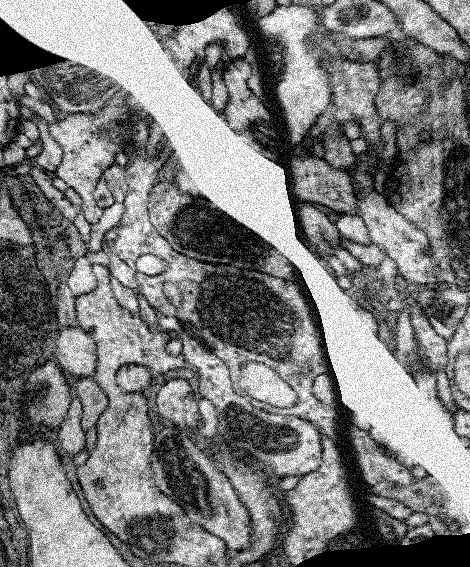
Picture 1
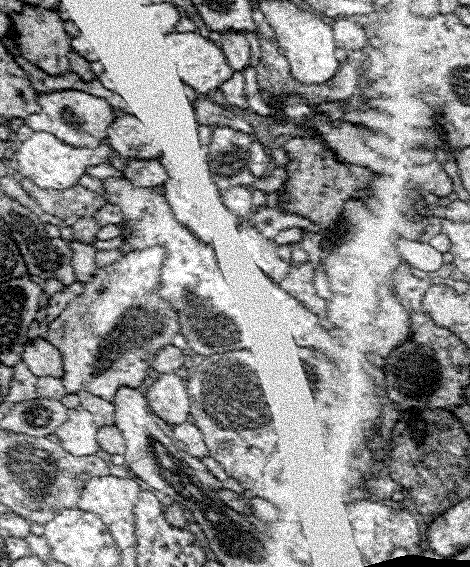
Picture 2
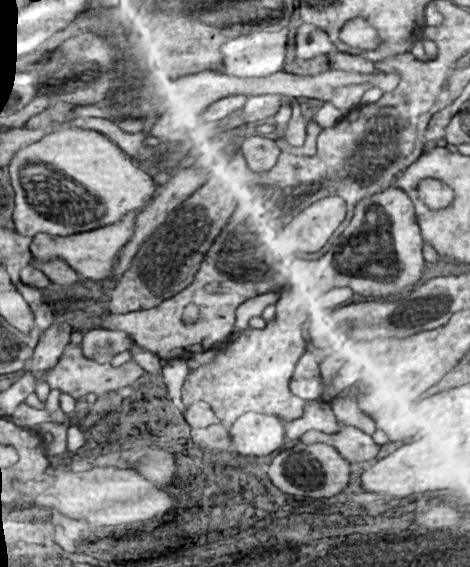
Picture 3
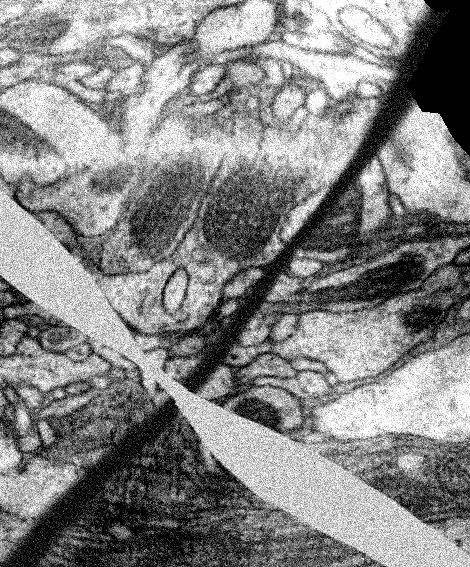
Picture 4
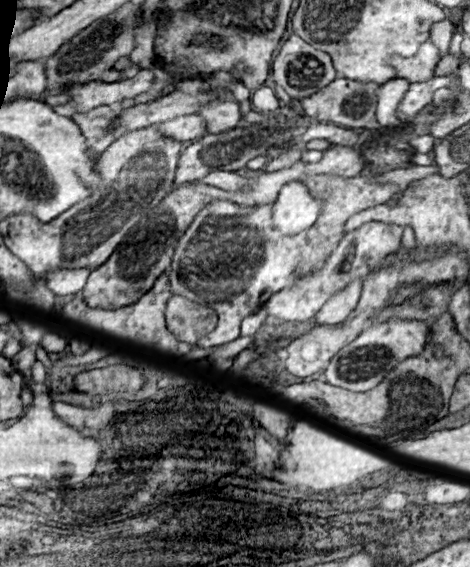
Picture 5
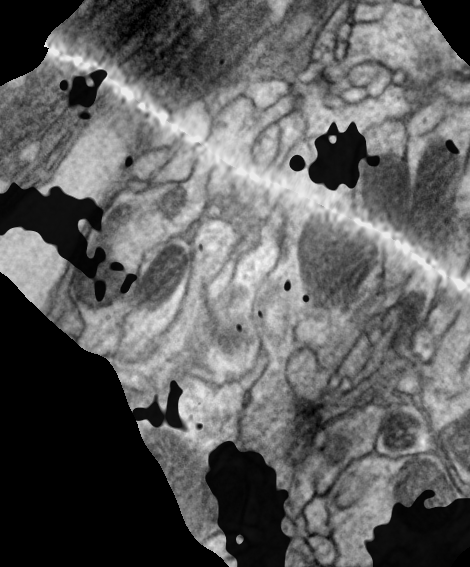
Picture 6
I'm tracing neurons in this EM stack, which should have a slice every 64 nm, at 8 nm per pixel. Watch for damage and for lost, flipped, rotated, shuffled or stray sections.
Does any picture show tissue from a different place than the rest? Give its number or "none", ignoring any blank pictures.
2

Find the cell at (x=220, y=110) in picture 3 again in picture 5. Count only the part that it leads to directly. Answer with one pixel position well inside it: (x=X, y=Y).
(x=193, y=127)

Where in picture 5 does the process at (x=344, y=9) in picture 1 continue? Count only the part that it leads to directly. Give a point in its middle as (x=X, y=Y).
(x=30, y=81)

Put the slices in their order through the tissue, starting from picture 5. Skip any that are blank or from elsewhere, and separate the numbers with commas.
5, 6, 1, 4, 3

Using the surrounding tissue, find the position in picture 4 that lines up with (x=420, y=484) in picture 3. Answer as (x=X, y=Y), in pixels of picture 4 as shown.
(x=383, y=425)

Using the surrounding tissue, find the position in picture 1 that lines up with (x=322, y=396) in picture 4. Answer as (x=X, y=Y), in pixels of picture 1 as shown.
(x=60, y=459)

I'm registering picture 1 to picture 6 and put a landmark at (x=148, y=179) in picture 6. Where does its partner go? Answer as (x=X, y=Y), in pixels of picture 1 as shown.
(x=85, y=436)

